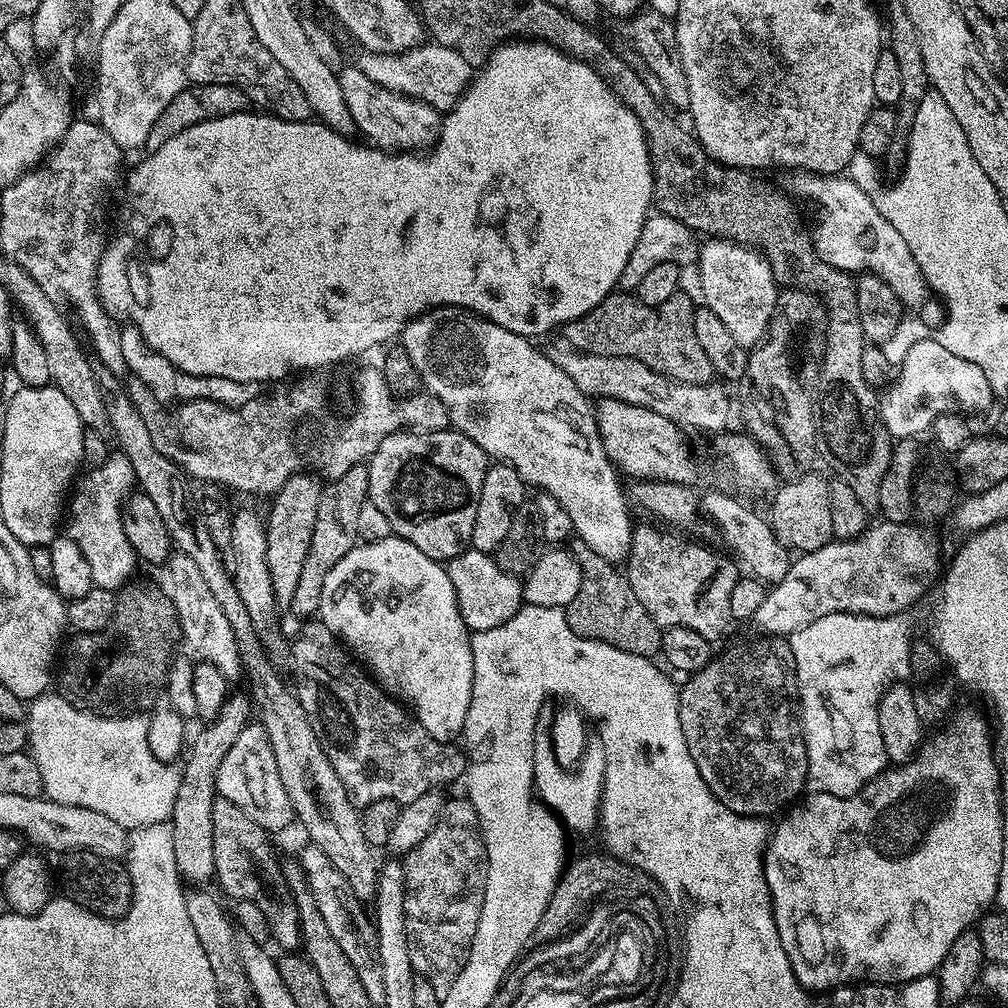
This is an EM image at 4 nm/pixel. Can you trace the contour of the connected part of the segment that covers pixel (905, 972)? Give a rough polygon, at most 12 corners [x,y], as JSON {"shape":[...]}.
{"shape":[[958,712],[771,829],[797,982],[931,976],[1000,888],[994,732]]}

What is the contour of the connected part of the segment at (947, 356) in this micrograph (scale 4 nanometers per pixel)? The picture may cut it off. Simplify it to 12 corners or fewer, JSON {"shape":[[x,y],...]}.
{"shape":[[916,340],[880,398],[896,440],[944,413],[984,412],[981,367]]}

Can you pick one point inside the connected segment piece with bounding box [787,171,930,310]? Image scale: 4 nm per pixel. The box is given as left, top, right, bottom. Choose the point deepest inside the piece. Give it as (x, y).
(849, 234)

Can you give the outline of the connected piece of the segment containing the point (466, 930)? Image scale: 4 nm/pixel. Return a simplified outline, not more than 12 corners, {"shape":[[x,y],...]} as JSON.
{"shape":[[449,799],[403,857],[412,970],[442,998],[486,898],[478,814]]}

